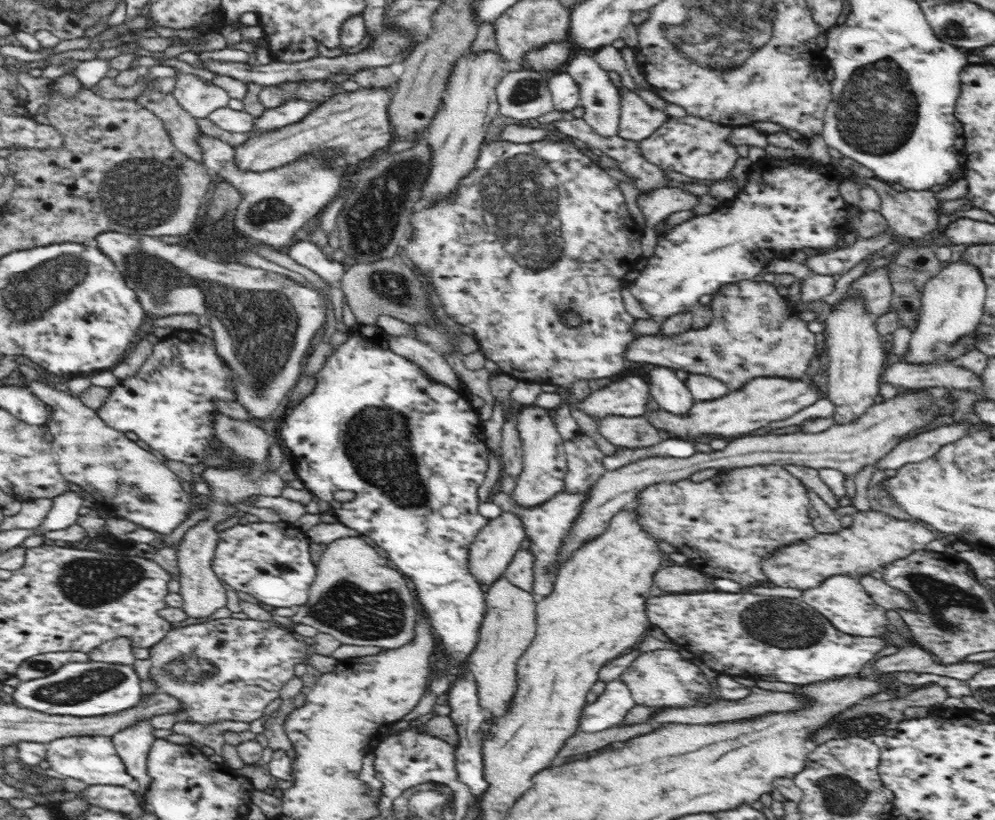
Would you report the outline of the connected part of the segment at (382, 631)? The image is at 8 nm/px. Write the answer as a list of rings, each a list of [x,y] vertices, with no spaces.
[[[350,536],[327,544],[317,562],[317,575],[309,588],[308,602],[296,608],[296,614],[291,617],[291,628],[298,624],[308,624],[318,633],[331,634],[342,645],[376,646],[392,650],[406,647],[414,640],[416,618],[414,594],[410,592],[404,576],[390,568],[387,559],[382,558],[360,537]]]

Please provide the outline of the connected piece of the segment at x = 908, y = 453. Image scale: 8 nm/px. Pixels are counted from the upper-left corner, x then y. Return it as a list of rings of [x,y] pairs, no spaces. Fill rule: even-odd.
[[[962,421],[944,425],[922,432],[914,438],[900,441],[884,458],[875,462],[876,468],[886,470],[886,468],[898,469],[904,464],[922,462],[928,457],[932,457],[941,449],[942,445],[956,442],[972,432],[972,424]]]

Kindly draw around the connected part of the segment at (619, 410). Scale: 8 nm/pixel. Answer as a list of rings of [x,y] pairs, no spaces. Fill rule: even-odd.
[[[629,375],[592,391],[586,400],[576,400],[576,407],[594,420],[606,415],[637,417],[646,414],[650,397],[647,377]]]

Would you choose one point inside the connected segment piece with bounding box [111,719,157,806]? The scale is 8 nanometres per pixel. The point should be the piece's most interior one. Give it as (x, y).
(132, 745)

